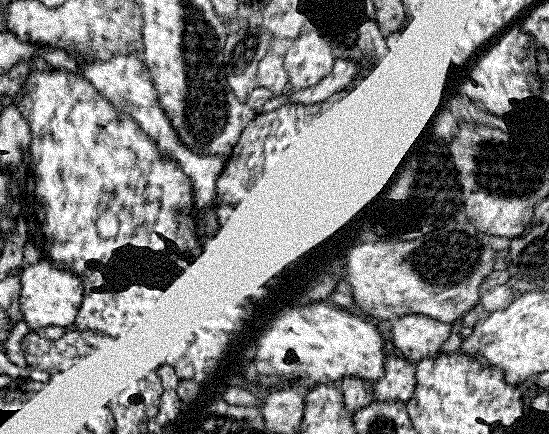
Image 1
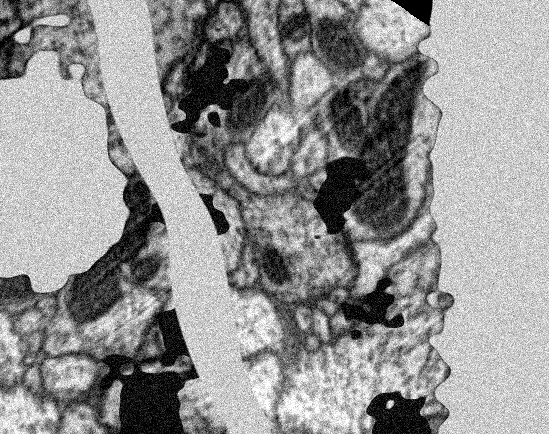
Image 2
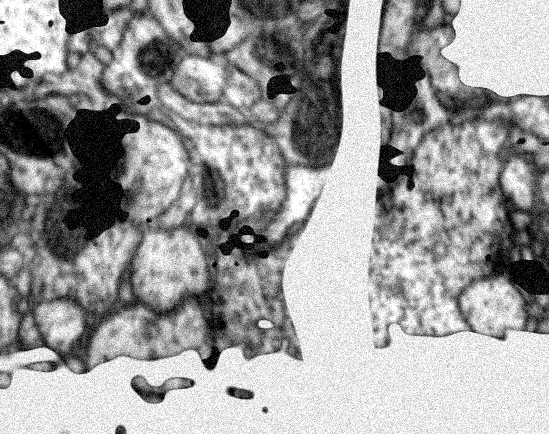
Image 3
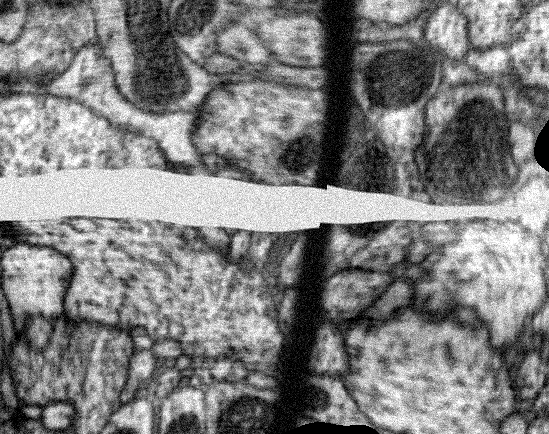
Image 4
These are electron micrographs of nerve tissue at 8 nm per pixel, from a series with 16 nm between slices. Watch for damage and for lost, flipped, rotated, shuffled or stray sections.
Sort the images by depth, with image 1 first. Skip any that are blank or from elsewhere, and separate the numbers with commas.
1, 2, 4, 3

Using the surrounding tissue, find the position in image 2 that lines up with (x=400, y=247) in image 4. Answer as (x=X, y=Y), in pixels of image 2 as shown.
(x=50, y=336)

